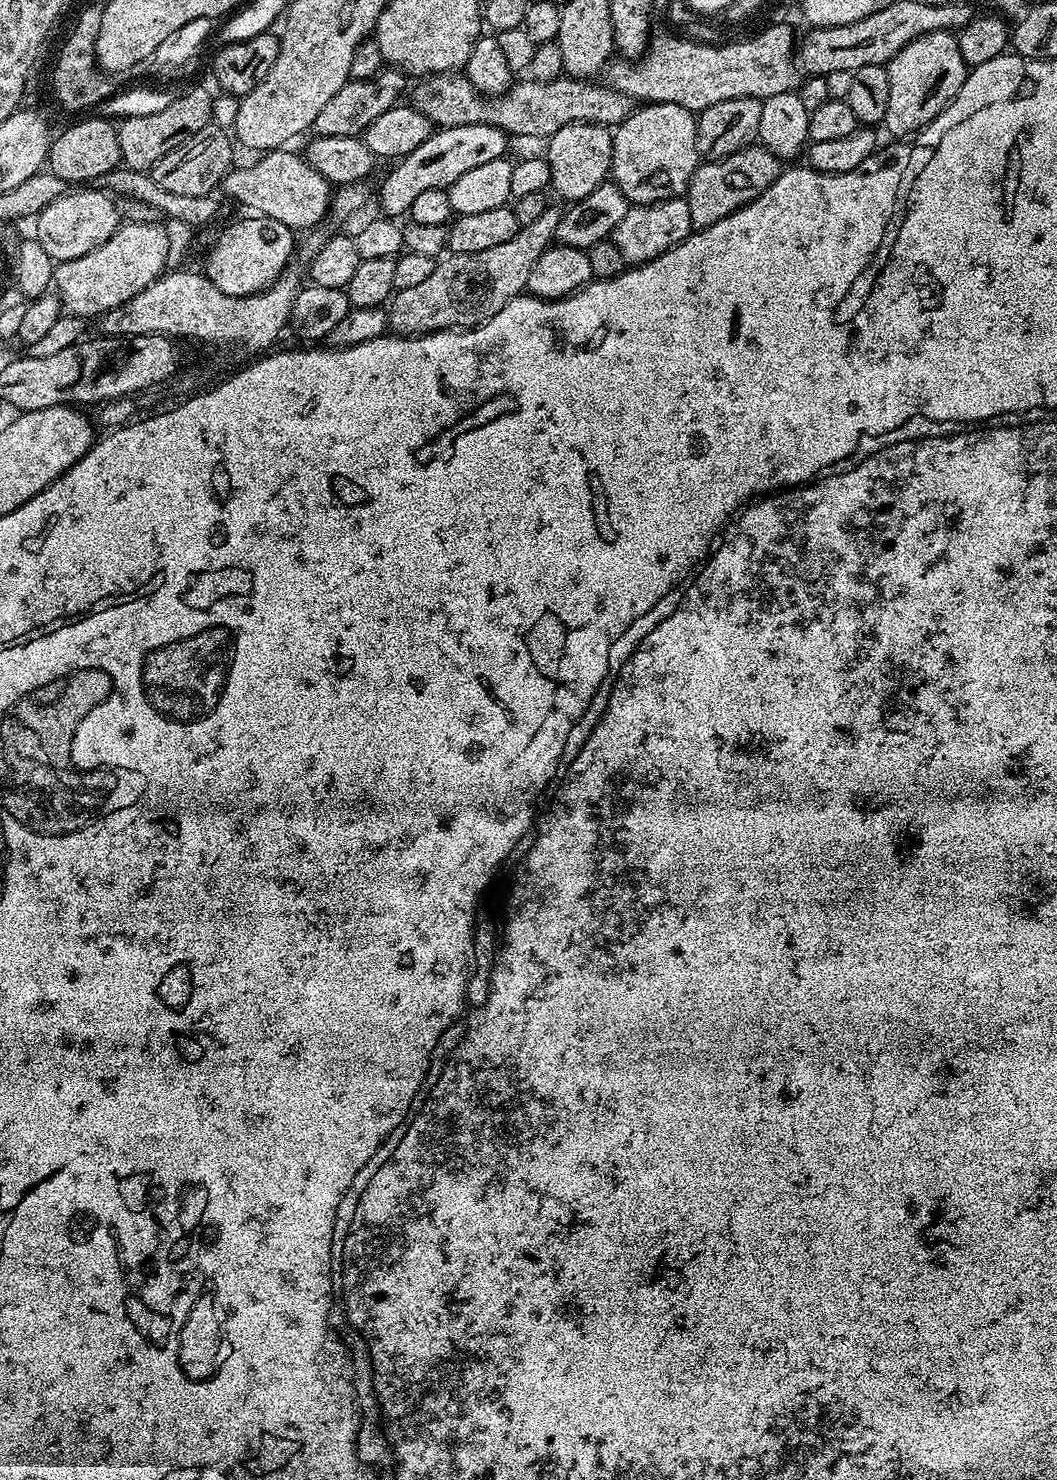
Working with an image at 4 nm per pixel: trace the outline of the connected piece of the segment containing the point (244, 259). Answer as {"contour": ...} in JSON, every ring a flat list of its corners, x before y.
{"contour":[[255,214,245,217,245,220,236,220,221,230,220,237,213,242,208,252,208,261,202,265,208,280,214,282,214,286,218,286,224,296,249,296,266,290,289,267,288,259,292,256,293,229,282,226,282,222,274,222,274,218]]}

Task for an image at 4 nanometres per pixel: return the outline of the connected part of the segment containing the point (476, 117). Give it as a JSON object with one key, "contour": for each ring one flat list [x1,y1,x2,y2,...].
{"contour":[[441,72,434,76,425,76,419,81,420,84,412,92,412,100,410,100,411,107,416,108,422,114,426,114,426,118,431,120,436,128,453,128,454,126,470,126,471,124,489,124,495,128,502,129,503,132,507,132,509,137,516,138,516,136,541,136,541,138,547,138,554,135,558,130,562,130,562,126,570,126,571,124,602,124,605,126,615,126,623,122,631,112,636,111,638,104,637,101,633,100,631,96,622,94,618,90,609,88,607,86,601,86,592,84,596,82,589,82,584,78,561,78,559,80,551,80,550,82,538,82,531,78,524,78,524,81,513,83,511,88,507,88,501,96,485,96,484,93,479,92,476,87,472,84,472,81,463,74,453,74,450,72]]}

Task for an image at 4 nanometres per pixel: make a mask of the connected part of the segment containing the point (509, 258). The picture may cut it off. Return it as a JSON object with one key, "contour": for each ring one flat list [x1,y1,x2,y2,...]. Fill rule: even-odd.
{"contour":[[550,206,542,210,542,214,534,222,520,227,518,234,510,238,510,242,502,242,502,246,490,246,490,250,482,250,474,254,448,254,437,263,434,274,429,274,419,286,410,286,410,290,399,290,393,295,388,308,388,322,393,333,402,336,425,336,427,332,443,332,445,330,463,330,477,328,486,323,502,306,506,306,514,297,521,295,528,287,530,270,544,251,550,247,556,237,556,227,562,215,561,209]]}

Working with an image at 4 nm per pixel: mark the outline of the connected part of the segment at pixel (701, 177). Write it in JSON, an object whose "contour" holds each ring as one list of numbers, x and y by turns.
{"contour":[[756,142,721,160,704,160,697,164,686,193,693,229,714,226,714,222,745,208,780,177,781,171,780,159]]}

